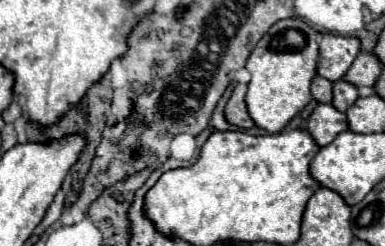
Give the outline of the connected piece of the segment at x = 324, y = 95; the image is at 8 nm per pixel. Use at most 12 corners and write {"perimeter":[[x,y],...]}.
{"perimeter":[[315,76],[311,94],[317,102],[333,100],[333,84]]}

